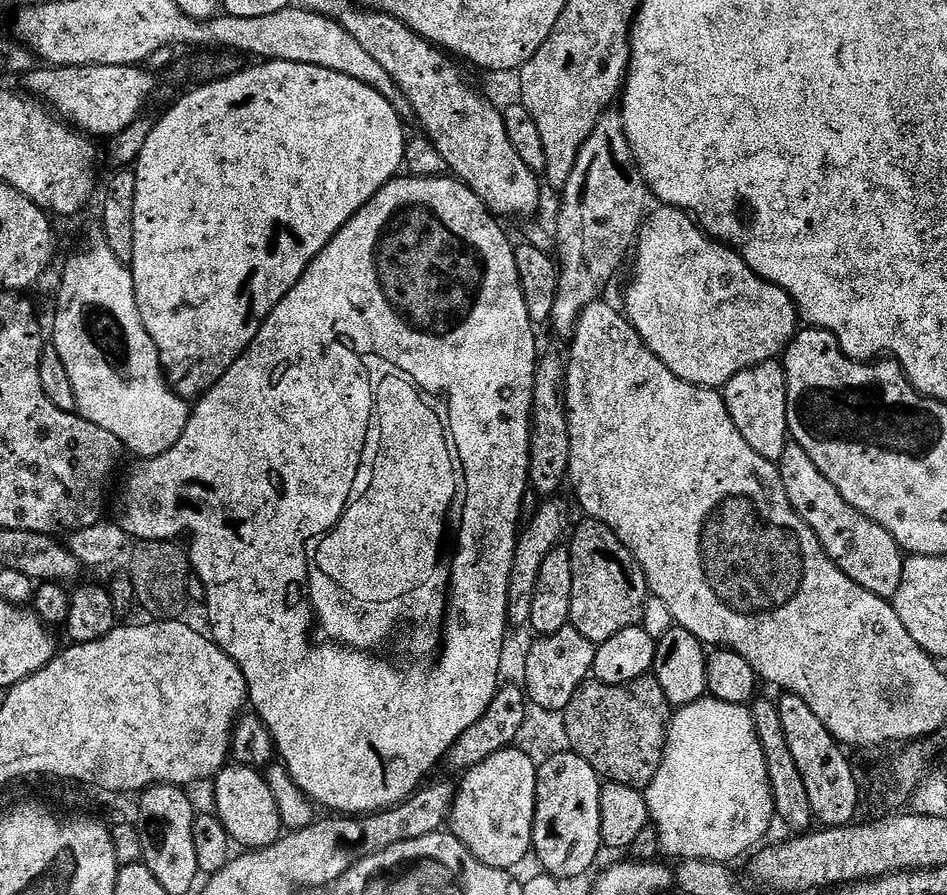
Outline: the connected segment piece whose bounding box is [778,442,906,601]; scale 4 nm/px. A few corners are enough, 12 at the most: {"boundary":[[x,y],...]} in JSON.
{"boundary":[[789,442],[778,462],[794,510],[858,586],[891,601],[906,559]]}

